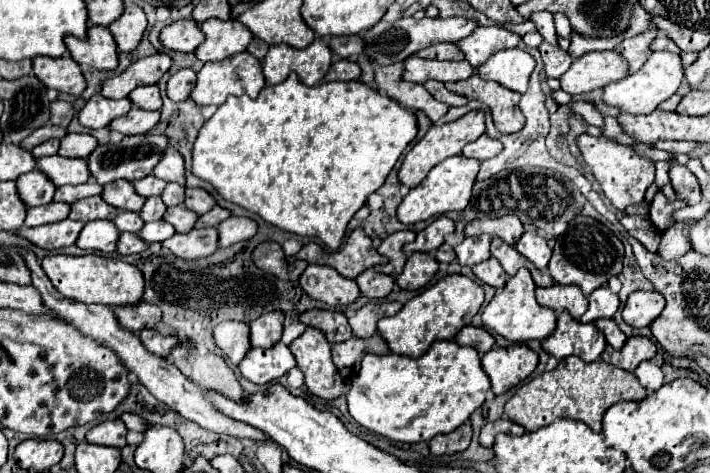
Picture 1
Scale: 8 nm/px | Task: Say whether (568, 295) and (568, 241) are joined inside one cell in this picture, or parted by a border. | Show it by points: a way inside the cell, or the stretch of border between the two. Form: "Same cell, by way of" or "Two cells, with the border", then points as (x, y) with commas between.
Two cells, with the border (554, 283), (559, 283), (562, 285), (577, 285), (579, 288), (581, 288), (583, 294), (586, 297), (588, 297)

